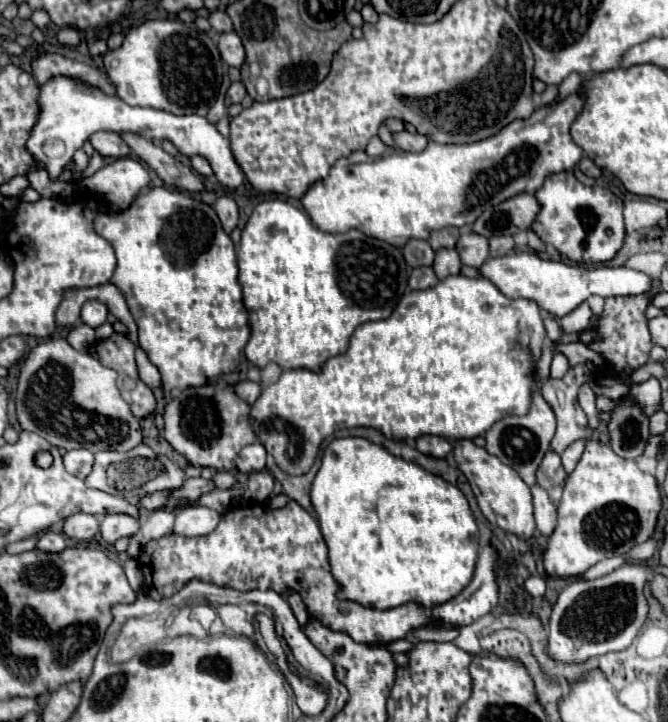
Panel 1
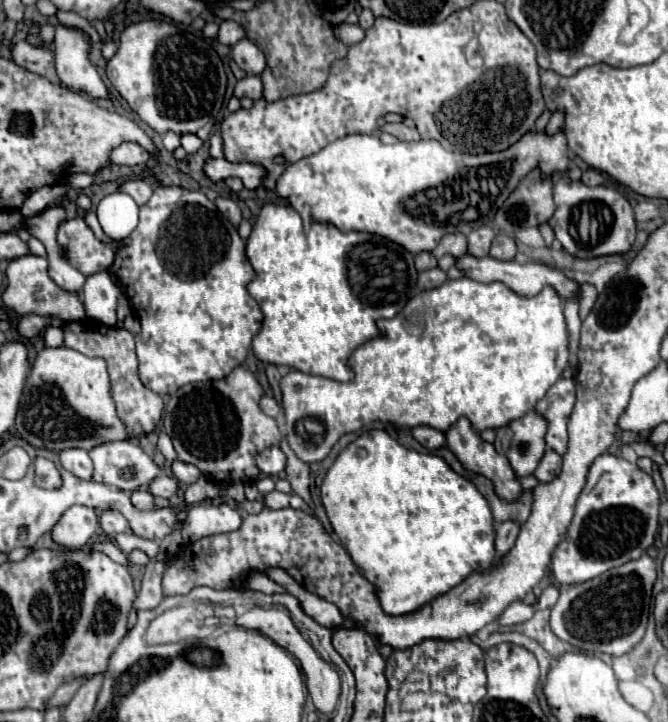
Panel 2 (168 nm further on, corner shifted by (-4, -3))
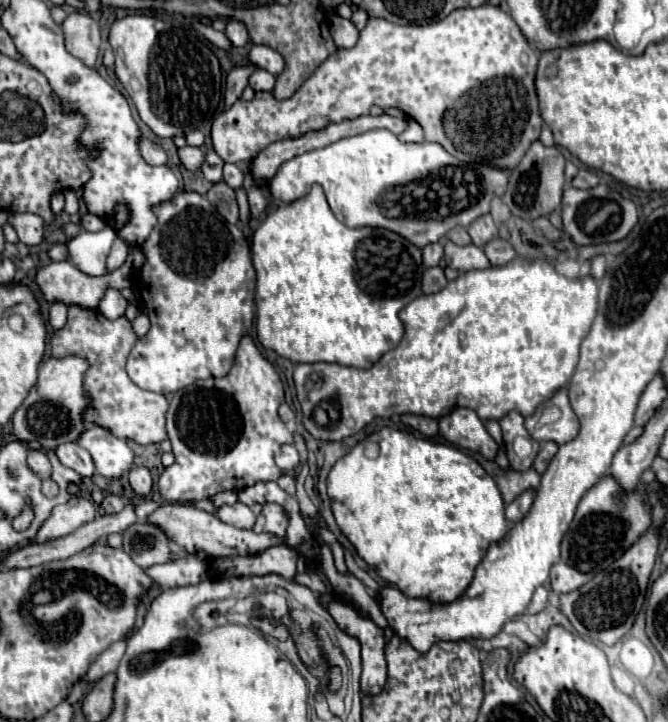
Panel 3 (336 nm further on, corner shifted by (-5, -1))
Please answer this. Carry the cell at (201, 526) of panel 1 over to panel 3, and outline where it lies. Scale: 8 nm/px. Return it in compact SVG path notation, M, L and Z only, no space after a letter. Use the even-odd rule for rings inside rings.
M237 501L235 505L221 505L215 511L215 517L219 517L223 523L229 523L237 529L251 529L255 521L255 515L251 513L251 509L241 501Z

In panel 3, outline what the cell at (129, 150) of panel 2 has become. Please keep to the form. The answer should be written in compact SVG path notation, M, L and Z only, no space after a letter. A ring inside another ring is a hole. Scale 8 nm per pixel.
M141 139L139 141L139 151L141 151L141 157L149 165L165 165L165 161L167 161L167 155L163 153L163 149L157 143L153 143L153 141Z

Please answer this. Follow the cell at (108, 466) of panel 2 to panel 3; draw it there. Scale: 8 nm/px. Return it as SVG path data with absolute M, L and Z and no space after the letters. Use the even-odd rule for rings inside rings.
M99 425L87 427L77 443L91 453L95 471L105 479L121 479L135 467L135 453L131 447Z

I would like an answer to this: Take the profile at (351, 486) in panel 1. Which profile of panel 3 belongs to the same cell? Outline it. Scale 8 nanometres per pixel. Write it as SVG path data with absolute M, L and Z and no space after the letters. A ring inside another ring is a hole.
M389 427L359 441L333 465L327 475L327 493L335 521L353 543L359 557L375 569L383 581L395 585L409 599L429 599L433 603L455 601L471 583L475 567L489 545L501 541L511 527L505 519L505 503L495 481L477 461L455 447L419 439ZM367 441L379 445L377 459L365 455Z

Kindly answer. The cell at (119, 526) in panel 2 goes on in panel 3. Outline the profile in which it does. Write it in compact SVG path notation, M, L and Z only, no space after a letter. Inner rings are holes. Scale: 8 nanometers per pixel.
M107 495L101 503L101 509L105 511L105 515L117 515L123 507L125 507L125 501L117 495Z

